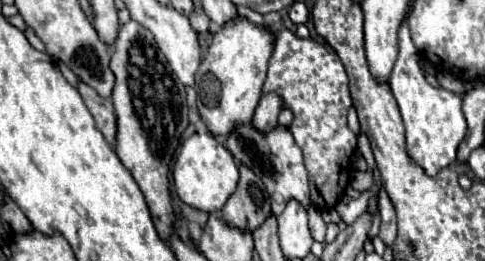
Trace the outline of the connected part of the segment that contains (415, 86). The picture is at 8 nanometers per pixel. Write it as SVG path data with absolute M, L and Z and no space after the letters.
M407 17L403 19L399 27L399 55L393 65L393 71L389 75L389 85L393 91L393 97L397 101L397 107L403 117L405 125L405 149L407 155L427 173L437 175L441 169L449 167L457 159L457 147L463 141L463 135L467 133L467 123L463 119L461 111L461 97L457 93L435 89L427 83L419 63L417 63L417 49L411 41L411 31Z

